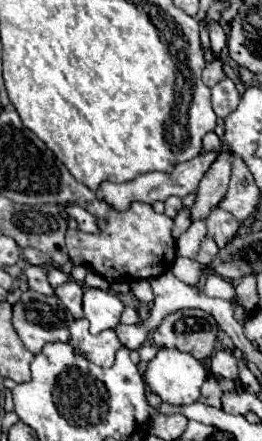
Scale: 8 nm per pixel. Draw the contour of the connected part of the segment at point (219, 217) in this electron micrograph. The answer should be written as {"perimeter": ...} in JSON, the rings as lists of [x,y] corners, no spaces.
{"perimeter":[[[221,207],[211,209],[211,213],[207,217],[207,235],[213,237],[219,247],[223,247],[231,237],[235,237],[239,227],[241,227],[241,223]]]}

